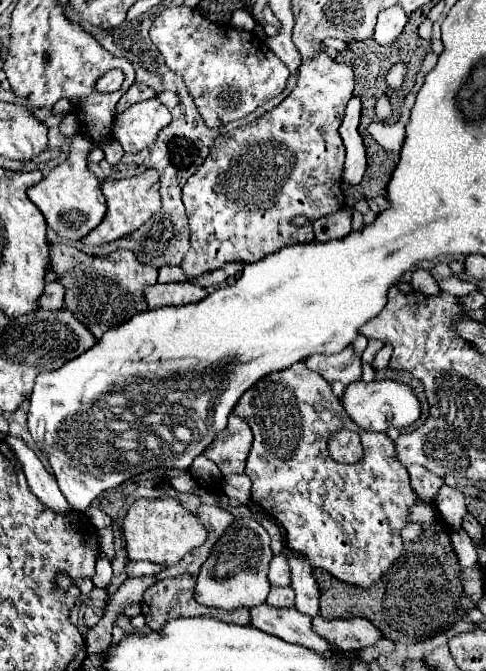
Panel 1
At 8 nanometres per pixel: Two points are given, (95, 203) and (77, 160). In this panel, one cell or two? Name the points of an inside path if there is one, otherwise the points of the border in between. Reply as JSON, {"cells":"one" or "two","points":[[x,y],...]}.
{"cells":"one","points":[[74,186]]}

